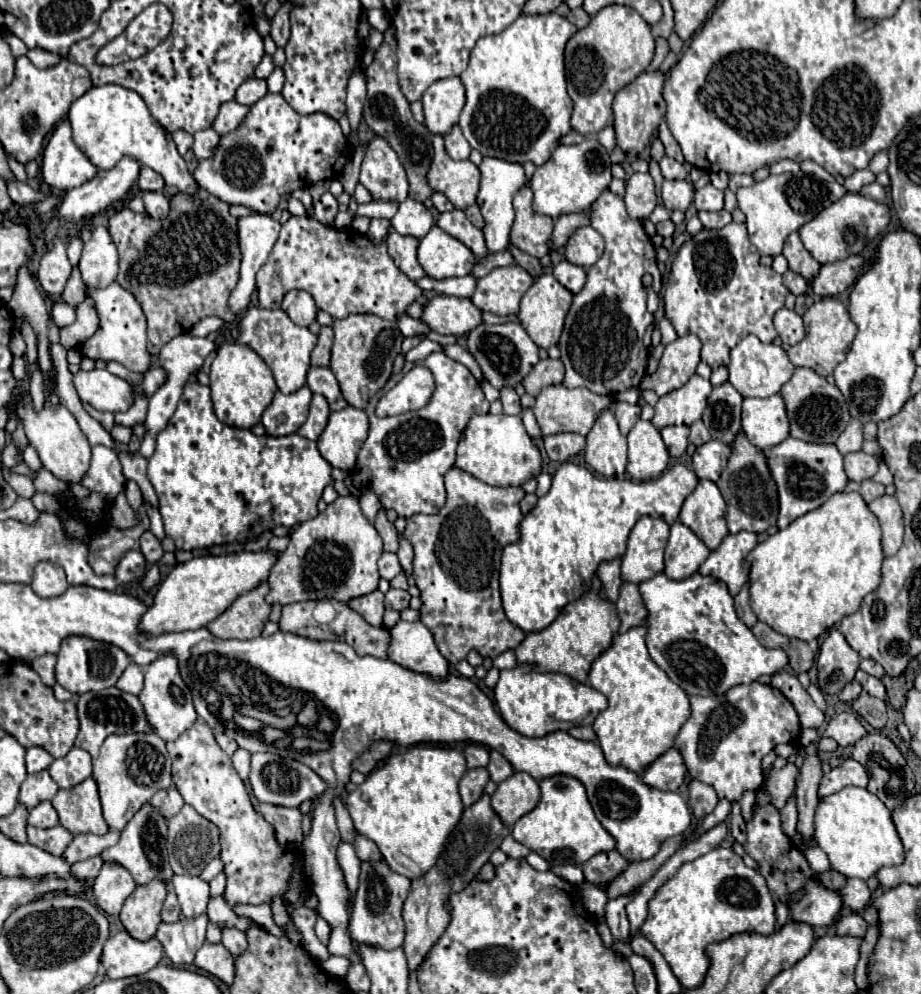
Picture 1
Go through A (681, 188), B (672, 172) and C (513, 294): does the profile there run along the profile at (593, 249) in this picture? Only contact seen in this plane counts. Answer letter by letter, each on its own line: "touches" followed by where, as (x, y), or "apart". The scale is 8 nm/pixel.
A: apart
B: apart
C: apart

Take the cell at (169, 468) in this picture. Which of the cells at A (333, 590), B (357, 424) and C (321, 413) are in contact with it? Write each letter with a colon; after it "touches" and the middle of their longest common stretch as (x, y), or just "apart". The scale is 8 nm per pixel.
A: touches (310, 518)
B: touches (322, 456)
C: touches (306, 438)

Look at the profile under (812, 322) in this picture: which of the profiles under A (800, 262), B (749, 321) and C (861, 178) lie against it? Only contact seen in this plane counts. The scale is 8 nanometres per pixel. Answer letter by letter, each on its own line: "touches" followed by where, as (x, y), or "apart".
A: apart
B: apart
C: apart

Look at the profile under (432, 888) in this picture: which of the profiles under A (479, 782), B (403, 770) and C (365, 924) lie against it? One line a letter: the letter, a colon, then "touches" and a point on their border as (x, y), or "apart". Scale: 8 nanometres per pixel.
A: touches (474, 802)
B: touches (442, 848)
C: touches (402, 916)

